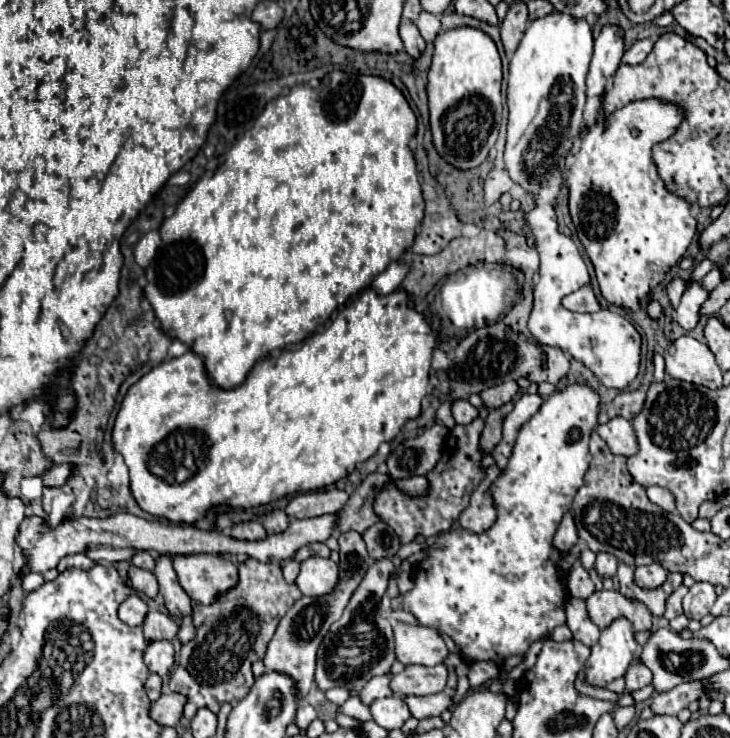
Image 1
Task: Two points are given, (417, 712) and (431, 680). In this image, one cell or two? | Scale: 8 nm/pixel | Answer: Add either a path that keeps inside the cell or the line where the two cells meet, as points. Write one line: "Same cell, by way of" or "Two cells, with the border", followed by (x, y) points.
Two cells, with the border (403, 697), (411, 695), (427, 696), (430, 694), (437, 694), (438, 692), (442, 692), (444, 688), (447, 686), (449, 668)

